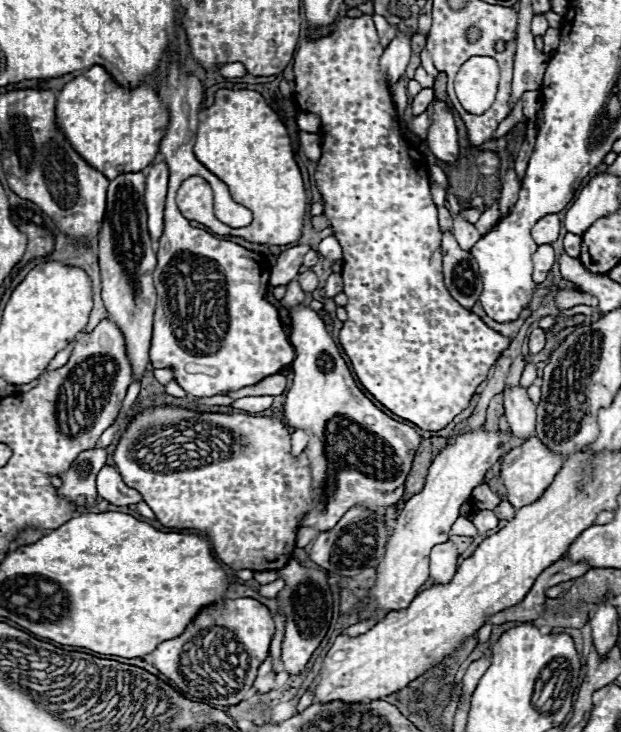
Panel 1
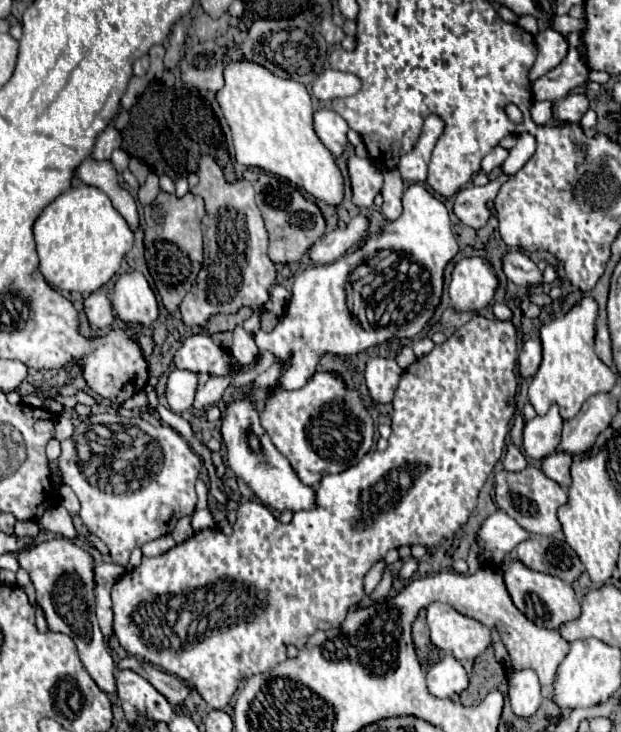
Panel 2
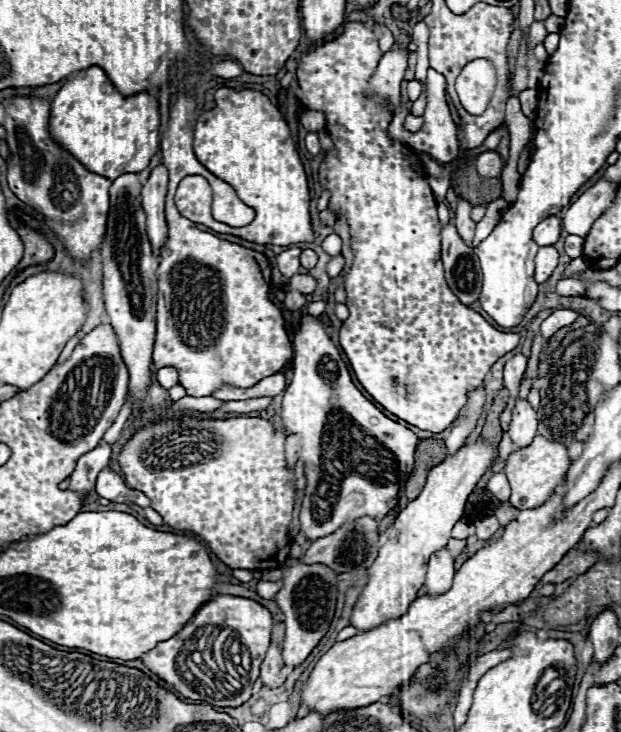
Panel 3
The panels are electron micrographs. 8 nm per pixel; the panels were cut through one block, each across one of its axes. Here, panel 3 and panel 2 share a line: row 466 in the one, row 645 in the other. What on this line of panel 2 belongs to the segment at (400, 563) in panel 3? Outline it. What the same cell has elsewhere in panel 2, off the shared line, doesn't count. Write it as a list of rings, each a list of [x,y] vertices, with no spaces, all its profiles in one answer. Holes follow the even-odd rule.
[[[432,602],[426,608],[426,624],[430,630],[430,642],[460,662],[474,660],[490,646],[492,640],[490,630],[484,624],[462,616],[442,602]]]

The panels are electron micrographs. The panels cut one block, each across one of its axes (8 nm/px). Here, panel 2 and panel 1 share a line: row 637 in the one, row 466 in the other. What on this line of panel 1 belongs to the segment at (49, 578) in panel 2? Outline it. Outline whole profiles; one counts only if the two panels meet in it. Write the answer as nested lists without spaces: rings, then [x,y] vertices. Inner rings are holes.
[[[92,448],[80,452],[74,464],[60,474],[62,486],[56,488],[56,492],[74,506],[76,514],[86,512],[96,504],[96,474],[102,466],[106,466],[106,450]]]

